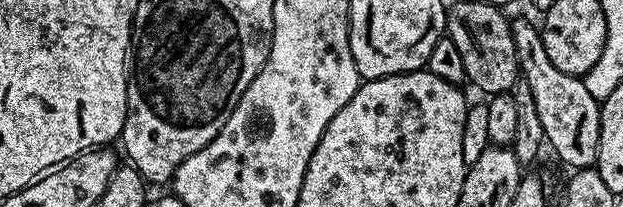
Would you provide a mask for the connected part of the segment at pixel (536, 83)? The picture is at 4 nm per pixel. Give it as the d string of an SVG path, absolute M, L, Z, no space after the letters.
M513 19L513 40L517 50L517 66L520 78L531 89L535 97L535 109L543 124L543 133L548 150L554 151L569 169L589 169L597 162L599 149L599 129L601 128L601 103L591 93L587 93L584 78L563 73L551 65L547 49L541 40L536 22L529 19Z

